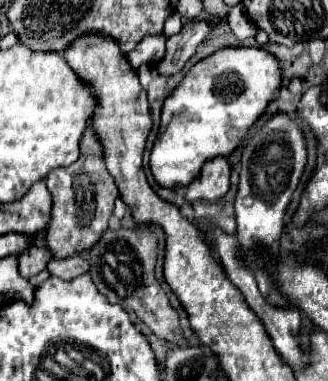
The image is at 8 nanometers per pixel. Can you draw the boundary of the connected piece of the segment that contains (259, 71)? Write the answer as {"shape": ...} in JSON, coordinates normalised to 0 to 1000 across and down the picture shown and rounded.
{"shape":[[[686,123],[588,171],[497,276],[485,354],[454,417],[473,475],[515,496],[570,491],[625,423],[698,412],[851,249],[857,223],[851,155],[796,123]]]}

